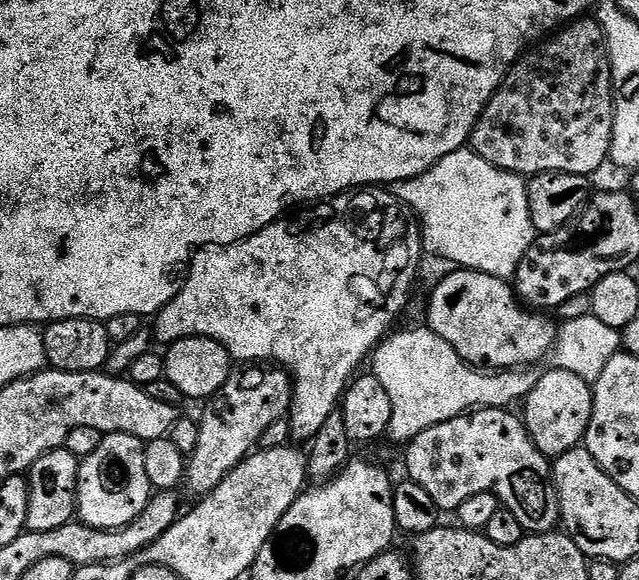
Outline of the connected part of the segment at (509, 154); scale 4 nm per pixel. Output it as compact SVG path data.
M580 18L568 23L516 60L503 79L503 85L495 91L486 110L475 123L469 144L478 156L485 158L485 162L506 172L517 172L524 178L542 172L564 172L590 177L591 172L597 171L603 163L608 163L614 121L615 97L607 36L598 19Z

